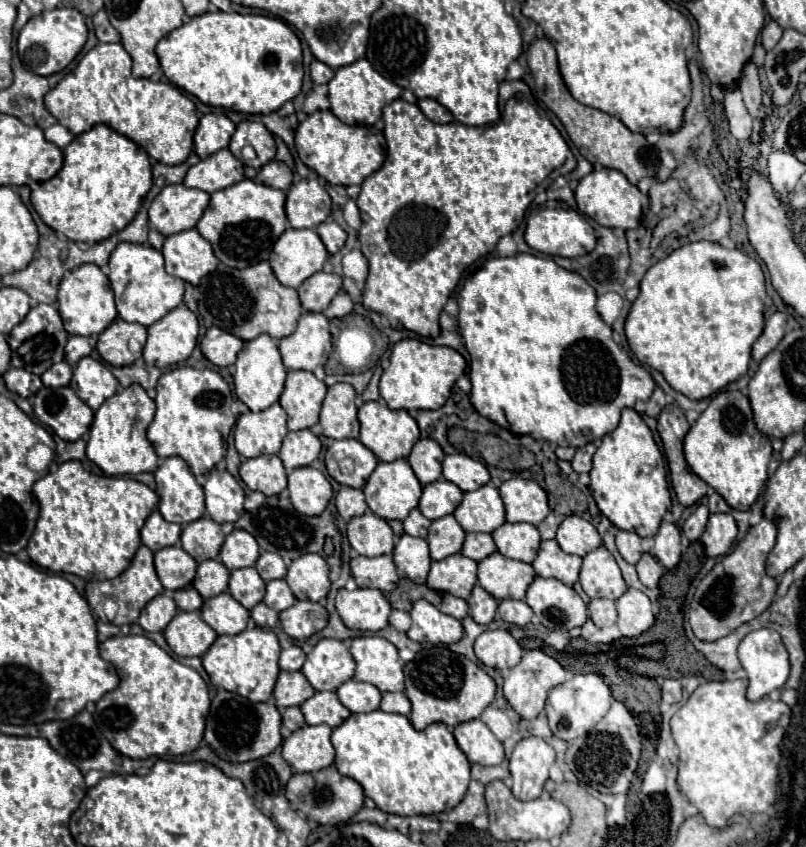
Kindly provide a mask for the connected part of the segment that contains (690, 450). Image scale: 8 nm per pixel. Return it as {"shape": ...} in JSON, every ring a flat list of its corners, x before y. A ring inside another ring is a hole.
{"shape":[[723,390,713,396,707,410,687,432,683,450,691,470,735,510,749,510,765,488,773,448,769,438,757,430,749,398,739,390]]}

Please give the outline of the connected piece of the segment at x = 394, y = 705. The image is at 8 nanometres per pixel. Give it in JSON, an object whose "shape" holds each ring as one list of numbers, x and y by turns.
{"shape":[[385,692,383,700,381,700,381,710,409,716,411,714,411,702,405,696,405,692]]}

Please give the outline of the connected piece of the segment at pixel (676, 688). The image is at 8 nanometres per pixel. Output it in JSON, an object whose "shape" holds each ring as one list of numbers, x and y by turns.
{"shape":[[667,678,667,680,663,682,663,702,673,704,673,702,681,702,681,698,683,698,681,682]]}

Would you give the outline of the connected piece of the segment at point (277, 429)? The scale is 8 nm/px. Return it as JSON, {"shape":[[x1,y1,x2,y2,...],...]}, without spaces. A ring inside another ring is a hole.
{"shape":[[279,404,263,412,247,412,235,426,235,448,245,458,277,454,287,434,287,414]]}

